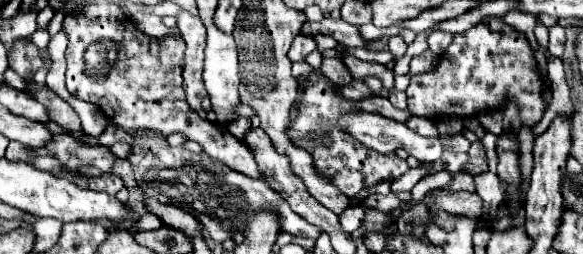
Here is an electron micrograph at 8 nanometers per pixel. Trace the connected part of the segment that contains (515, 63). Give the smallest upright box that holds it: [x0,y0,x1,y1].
[407,17,543,125]

